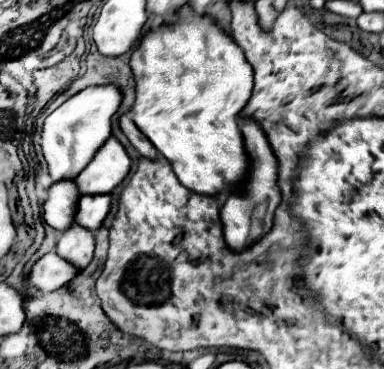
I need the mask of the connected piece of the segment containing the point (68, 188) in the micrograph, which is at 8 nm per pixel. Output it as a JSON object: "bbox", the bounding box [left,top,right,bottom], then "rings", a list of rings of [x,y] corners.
{"bbox":[44,179,80,231],"rings":[[[62,179],[48,189],[48,199],[44,203],[44,221],[58,231],[74,225],[74,215],[78,211],[80,191],[74,179]]]}

